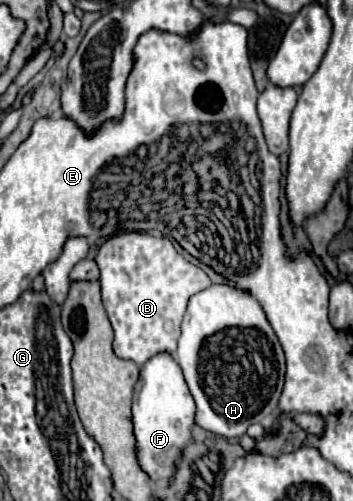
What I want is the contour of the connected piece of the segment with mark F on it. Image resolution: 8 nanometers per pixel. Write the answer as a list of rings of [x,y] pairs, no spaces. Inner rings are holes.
[[[168,351],[150,357],[142,365],[136,387],[138,391],[134,391],[132,419],[138,445],[138,463],[142,469],[146,469],[146,473],[150,473],[152,481],[162,477],[170,479],[176,469],[174,463],[178,461],[186,443],[192,439],[190,429],[194,425],[194,399],[190,397],[180,365]]]

